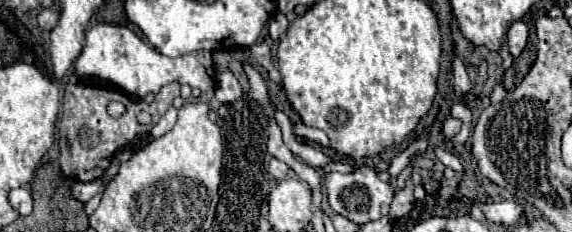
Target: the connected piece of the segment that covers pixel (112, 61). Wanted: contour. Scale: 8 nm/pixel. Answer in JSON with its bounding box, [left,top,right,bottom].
[69,24,215,98]

